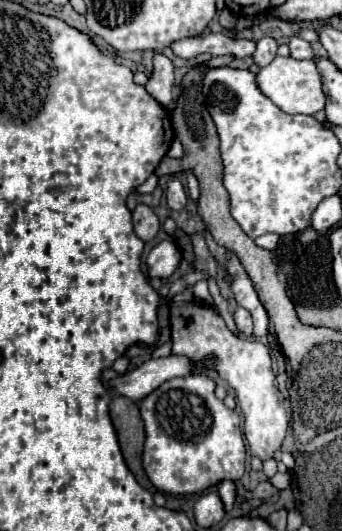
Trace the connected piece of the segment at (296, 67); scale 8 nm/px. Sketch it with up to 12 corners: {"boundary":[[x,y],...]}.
{"boundary":[[276,57],[256,73],[260,91],[284,113],[324,109],[312,59]]}

